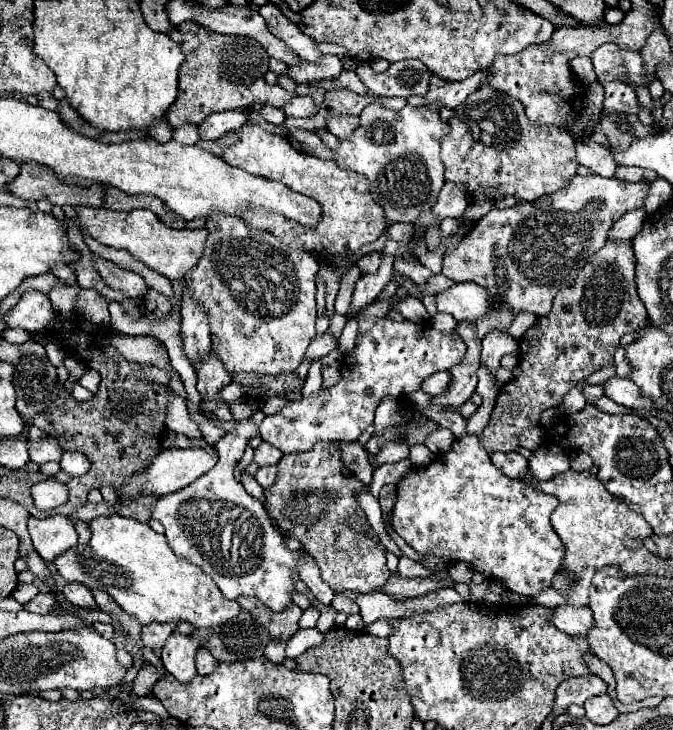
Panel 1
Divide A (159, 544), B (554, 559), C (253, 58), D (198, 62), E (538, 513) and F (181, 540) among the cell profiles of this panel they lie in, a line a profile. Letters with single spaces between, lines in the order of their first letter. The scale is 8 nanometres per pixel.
A
B E
C D
F

